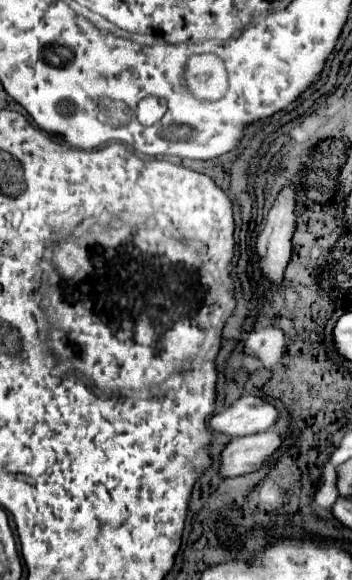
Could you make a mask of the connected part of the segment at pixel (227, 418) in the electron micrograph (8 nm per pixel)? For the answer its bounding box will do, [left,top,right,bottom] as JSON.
[210,395,280,437]

